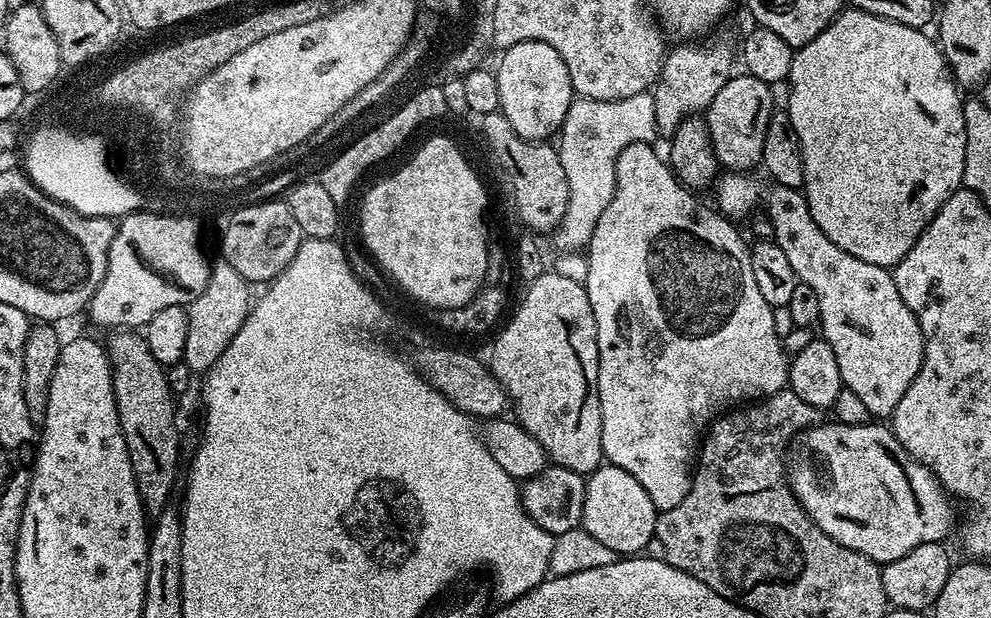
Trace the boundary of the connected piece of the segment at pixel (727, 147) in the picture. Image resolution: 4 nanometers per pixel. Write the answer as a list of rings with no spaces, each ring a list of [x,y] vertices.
[[[736,74],[714,94],[714,102],[710,102],[706,110],[706,119],[716,163],[721,169],[747,173],[763,161],[766,126],[770,126],[774,111],[772,92],[773,85],[747,74]]]

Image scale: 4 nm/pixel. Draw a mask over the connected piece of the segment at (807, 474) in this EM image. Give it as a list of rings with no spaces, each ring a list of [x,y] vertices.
[[[817,422],[805,428],[791,445],[786,460],[788,485],[818,530],[822,530],[822,534],[830,534],[830,538],[834,538],[834,542],[842,542],[842,546],[858,550],[858,554],[866,554],[866,558],[881,566],[910,554],[910,550],[919,544],[947,541],[948,531],[954,528],[953,501],[936,481],[936,475],[911,456],[902,442],[898,442],[891,427],[884,425],[883,428],[880,422],[862,426],[831,423]]]

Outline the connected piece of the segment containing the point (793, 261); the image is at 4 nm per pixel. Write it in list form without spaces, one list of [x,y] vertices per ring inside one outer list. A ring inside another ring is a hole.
[[[781,184],[772,186],[768,192],[768,220],[772,223],[771,235],[776,244],[782,246],[786,258],[790,258],[790,267],[794,269],[797,281],[810,286],[818,297],[818,332],[830,350],[834,350],[834,358],[838,358],[838,374],[842,374],[844,387],[854,390],[854,395],[865,404],[866,410],[870,410],[873,418],[891,417],[898,402],[902,402],[902,394],[910,390],[910,382],[914,382],[924,357],[922,326],[918,326],[918,318],[910,306],[902,302],[902,294],[898,294],[892,272],[882,266],[862,262],[862,258],[854,258],[854,254],[842,250],[842,246],[834,246],[834,242],[818,230],[818,222],[814,222],[801,189]]]

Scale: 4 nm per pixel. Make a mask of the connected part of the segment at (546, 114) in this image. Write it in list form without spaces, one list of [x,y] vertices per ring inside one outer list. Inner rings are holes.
[[[527,40],[503,49],[500,65],[494,71],[498,82],[498,98],[502,115],[527,140],[547,141],[559,133],[566,110],[570,110],[574,93],[566,62],[546,42]]]

